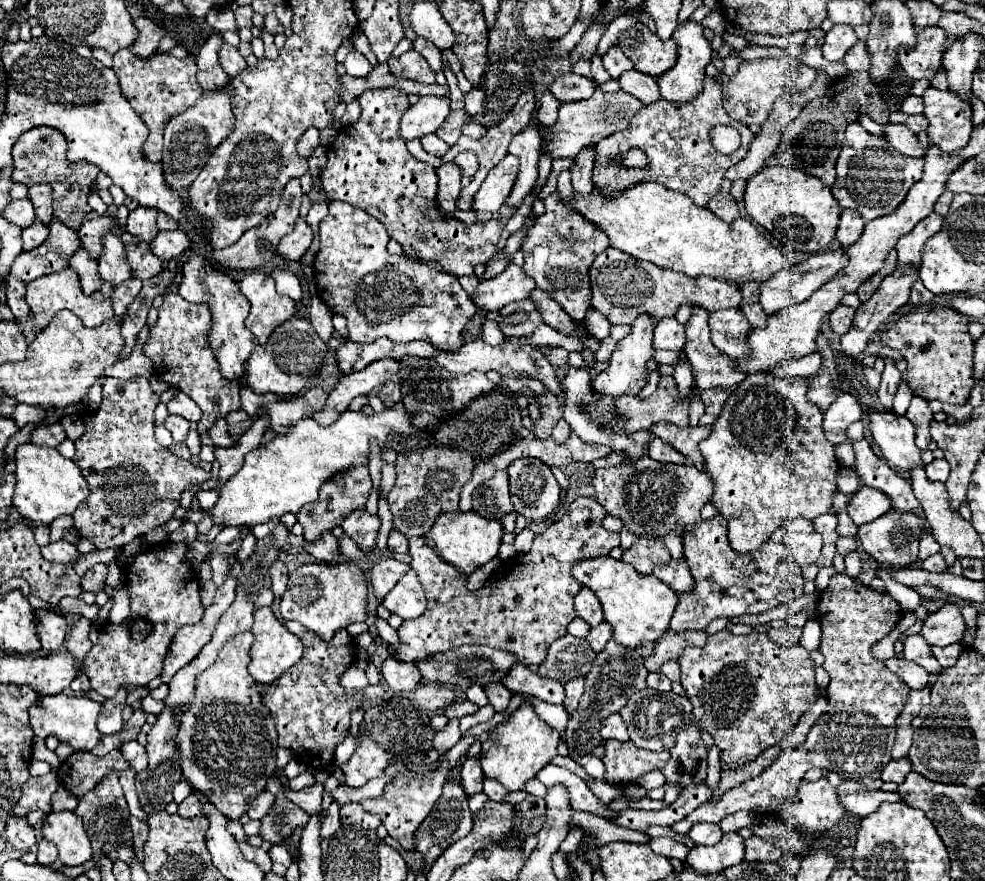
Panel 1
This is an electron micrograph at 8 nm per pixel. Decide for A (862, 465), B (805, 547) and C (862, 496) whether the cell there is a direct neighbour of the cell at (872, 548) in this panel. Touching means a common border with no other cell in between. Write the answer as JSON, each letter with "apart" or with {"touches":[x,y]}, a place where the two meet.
{"A":{"touches":[906,510]},"B":"apart","C":{"touches":[875,518]}}

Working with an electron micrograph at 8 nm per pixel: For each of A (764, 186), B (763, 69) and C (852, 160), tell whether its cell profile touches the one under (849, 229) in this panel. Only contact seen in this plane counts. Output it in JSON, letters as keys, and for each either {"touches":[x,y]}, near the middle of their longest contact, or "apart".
{"A":{"touches":[837,225]},"B":"apart","C":{"touches":[857,211]}}

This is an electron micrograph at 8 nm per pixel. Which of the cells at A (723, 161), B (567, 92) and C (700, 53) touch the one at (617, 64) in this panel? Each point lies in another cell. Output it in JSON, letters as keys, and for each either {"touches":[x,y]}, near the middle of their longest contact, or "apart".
{"A":"apart","B":"apart","C":"apart"}

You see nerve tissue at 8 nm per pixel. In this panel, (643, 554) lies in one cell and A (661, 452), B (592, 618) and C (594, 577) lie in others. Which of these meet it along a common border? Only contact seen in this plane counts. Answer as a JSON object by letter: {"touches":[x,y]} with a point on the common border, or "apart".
{"A":"apart","B":"apart","C":{"touches":[635,567]}}

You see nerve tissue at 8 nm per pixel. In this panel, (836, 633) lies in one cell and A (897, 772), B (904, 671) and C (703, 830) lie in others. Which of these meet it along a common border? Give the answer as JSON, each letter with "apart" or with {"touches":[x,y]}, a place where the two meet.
{"A":{"touches":[883,768]},"B":{"touches":[896,675]},"C":{"touches":[699,822]}}

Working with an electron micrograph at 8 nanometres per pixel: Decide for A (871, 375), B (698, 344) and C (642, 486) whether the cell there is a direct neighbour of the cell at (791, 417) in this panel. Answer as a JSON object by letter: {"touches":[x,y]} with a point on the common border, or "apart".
{"A":"apart","B":{"touches":[739,382]},"C":{"touches":[713,484]}}

